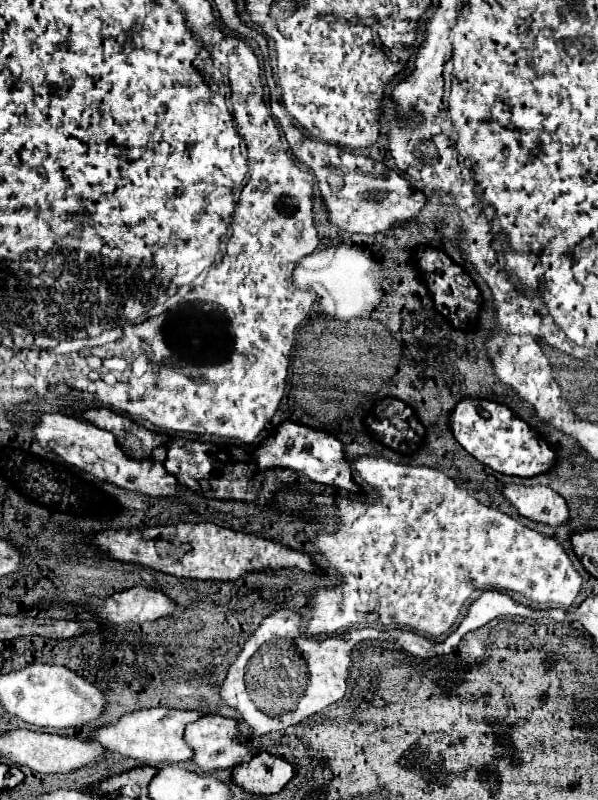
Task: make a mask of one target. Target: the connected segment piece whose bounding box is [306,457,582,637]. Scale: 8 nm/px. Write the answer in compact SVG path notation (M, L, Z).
M358 457L354 461L354 467L358 469L360 477L380 493L378 503L382 507L366 503L364 497L338 499L338 531L334 535L320 533L314 545L328 559L328 563L344 575L344 583L342 587L318 589L312 593L312 621L306 629L306 635L328 633L328 636L336 636L334 633L352 627L366 627L357 628L358 631L375 629L372 627L387 629L376 631L410 627L412 631L420 631L430 637L440 637L456 623L464 601L474 589L490 587L498 591L518 593L530 599L532 603L550 603L560 607L570 607L576 595L580 593L582 577L572 567L570 557L556 541L524 527L522 523L500 513L498 509L490 509L478 503L442 471L430 467L400 465L384 457Z

